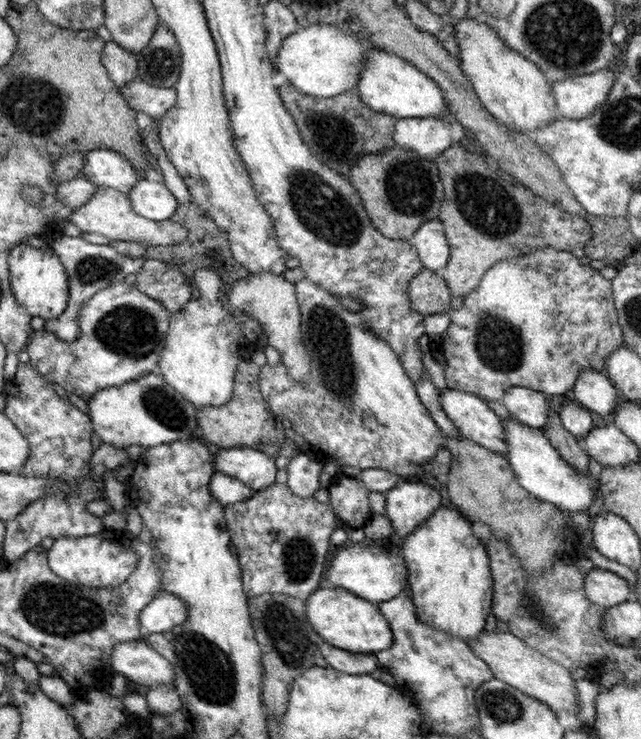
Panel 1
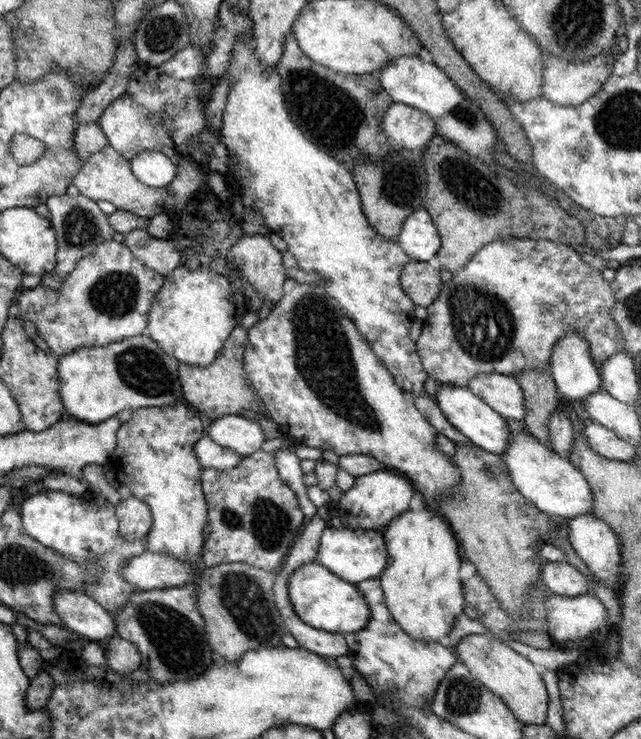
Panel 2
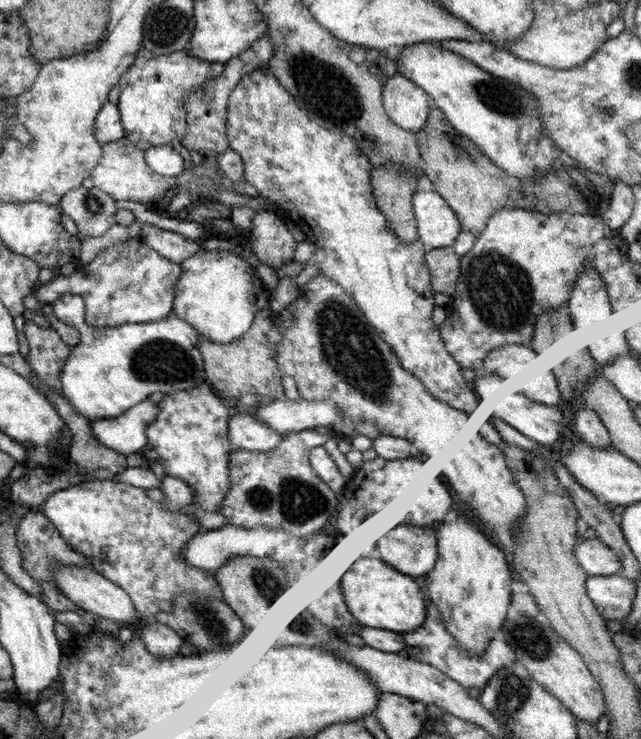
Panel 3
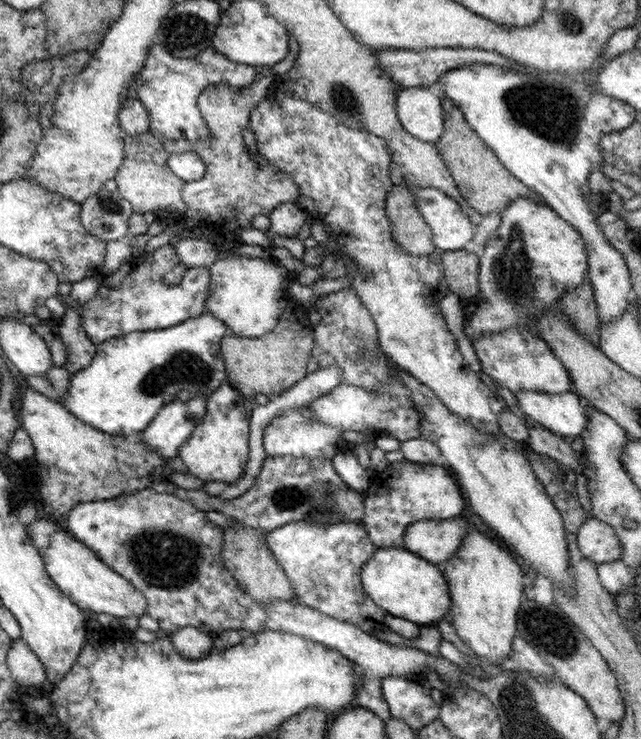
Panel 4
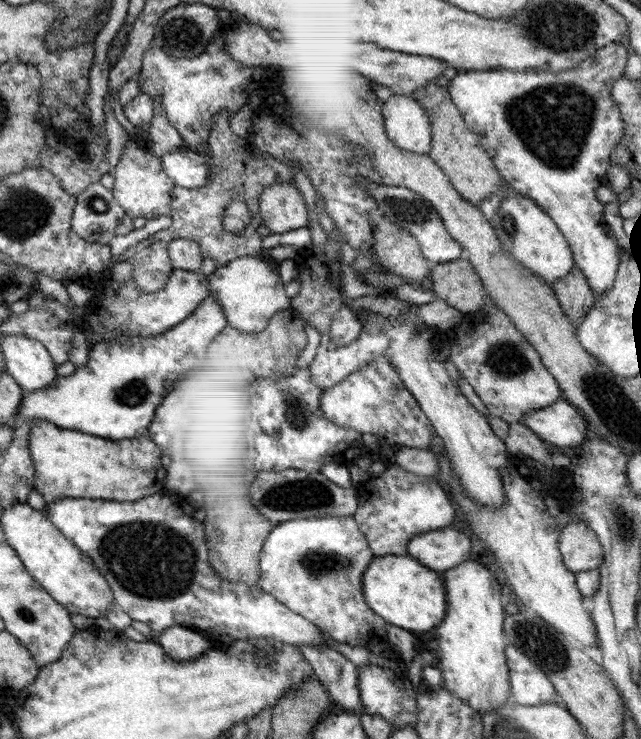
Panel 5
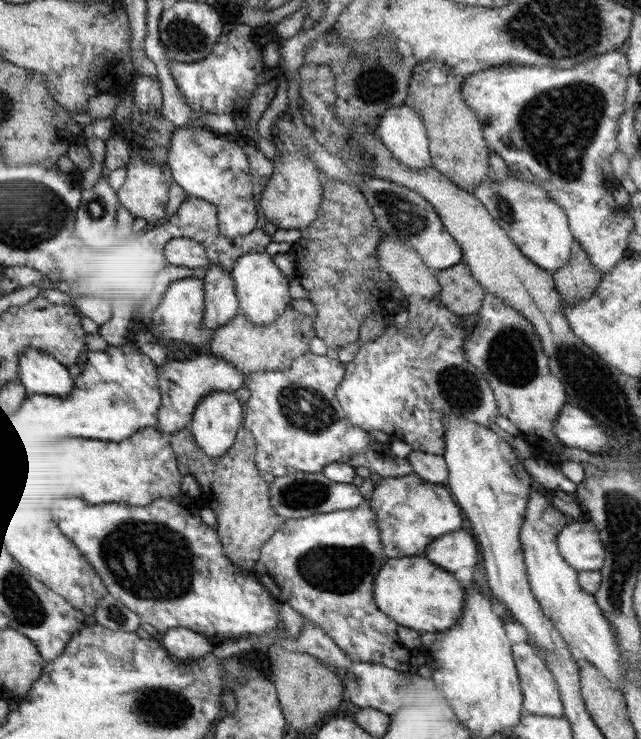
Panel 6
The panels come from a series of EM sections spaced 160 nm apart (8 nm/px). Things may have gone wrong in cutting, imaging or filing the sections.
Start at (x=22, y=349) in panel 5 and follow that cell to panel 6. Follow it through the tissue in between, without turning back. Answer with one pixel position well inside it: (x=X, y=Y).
(x=40, y=374)

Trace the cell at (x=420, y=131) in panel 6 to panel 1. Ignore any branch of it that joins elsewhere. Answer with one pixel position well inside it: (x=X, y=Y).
(x=429, y=136)

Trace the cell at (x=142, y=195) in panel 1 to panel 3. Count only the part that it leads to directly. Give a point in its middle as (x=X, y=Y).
(x=164, y=160)

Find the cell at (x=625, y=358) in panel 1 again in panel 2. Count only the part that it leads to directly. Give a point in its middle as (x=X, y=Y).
(x=620, y=375)

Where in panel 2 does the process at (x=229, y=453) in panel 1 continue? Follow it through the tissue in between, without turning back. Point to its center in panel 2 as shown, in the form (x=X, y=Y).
(x=245, y=436)

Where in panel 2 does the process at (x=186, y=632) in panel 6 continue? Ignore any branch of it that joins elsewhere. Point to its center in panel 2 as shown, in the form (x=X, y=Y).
(x=123, y=657)

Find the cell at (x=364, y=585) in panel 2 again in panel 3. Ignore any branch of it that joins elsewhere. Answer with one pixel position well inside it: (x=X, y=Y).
(x=432, y=645)

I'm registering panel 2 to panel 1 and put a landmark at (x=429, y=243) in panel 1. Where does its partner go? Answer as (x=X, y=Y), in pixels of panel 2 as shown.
(x=419, y=227)

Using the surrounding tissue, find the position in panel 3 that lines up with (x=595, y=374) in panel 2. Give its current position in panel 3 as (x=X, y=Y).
(x=625, y=354)

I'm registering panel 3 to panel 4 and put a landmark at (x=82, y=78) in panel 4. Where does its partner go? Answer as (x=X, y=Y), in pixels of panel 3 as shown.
(x=70, y=75)

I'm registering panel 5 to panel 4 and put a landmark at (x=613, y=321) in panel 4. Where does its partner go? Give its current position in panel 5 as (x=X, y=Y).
(x=601, y=329)

